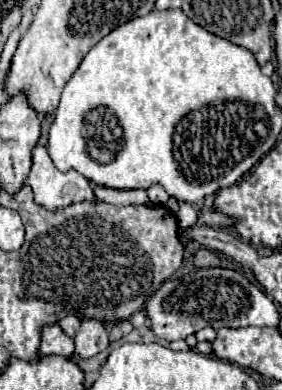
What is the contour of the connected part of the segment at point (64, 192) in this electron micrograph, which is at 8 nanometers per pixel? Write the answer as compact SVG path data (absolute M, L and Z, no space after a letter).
M41 144L33 150L33 166L25 184L33 188L35 202L43 204L47 210L67 208L73 202L95 198L89 182L77 170L57 170L51 162L47 146Z

